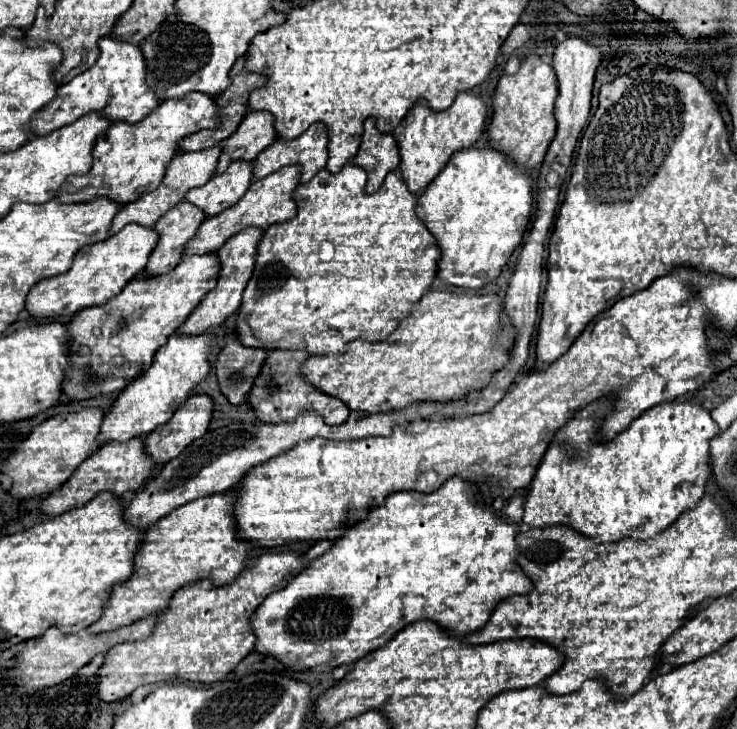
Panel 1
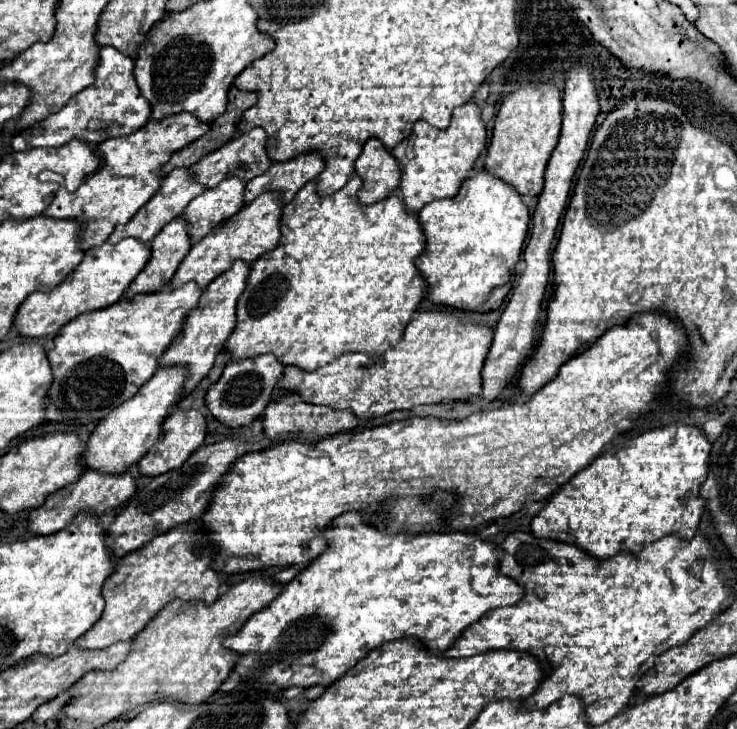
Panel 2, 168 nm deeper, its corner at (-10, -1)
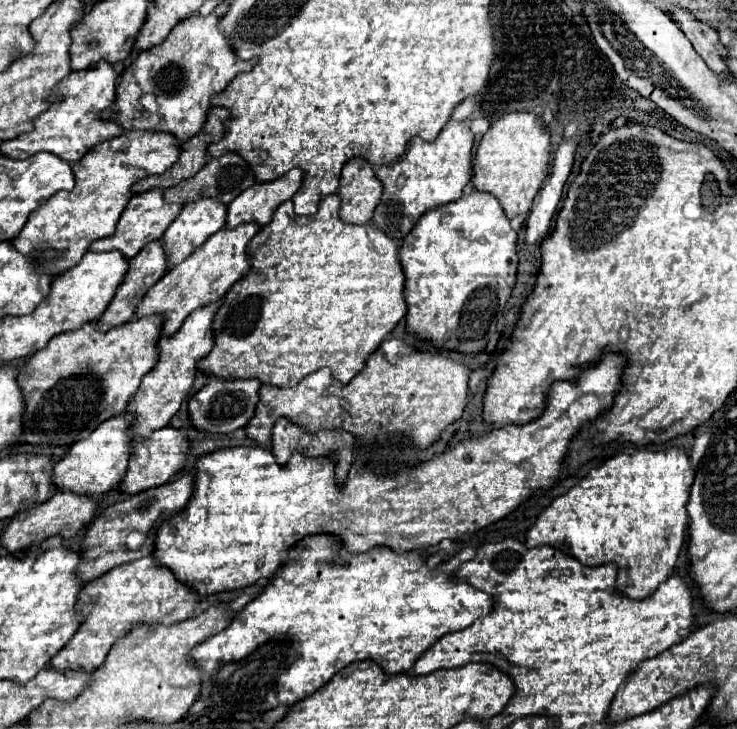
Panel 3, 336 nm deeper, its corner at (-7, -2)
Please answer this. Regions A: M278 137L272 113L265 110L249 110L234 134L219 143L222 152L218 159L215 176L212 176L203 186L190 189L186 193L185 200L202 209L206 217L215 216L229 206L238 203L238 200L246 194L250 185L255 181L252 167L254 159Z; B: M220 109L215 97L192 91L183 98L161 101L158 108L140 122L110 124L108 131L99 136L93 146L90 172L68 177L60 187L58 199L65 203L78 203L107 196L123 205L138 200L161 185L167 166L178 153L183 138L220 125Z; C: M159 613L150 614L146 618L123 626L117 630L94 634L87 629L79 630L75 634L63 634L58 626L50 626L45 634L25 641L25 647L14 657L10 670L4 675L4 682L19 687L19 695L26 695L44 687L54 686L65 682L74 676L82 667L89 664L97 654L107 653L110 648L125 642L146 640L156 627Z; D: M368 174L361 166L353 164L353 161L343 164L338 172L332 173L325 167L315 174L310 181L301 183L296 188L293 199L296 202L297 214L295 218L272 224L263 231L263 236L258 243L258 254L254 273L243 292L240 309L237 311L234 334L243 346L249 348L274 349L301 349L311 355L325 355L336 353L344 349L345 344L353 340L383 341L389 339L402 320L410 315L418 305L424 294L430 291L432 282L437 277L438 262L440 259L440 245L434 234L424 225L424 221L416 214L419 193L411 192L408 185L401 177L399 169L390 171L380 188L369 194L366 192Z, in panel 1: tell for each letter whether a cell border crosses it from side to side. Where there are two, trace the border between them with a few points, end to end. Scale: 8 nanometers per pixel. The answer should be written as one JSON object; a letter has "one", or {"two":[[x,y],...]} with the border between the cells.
{"A":{"two":[[252,162],[246,159],[237,159],[232,161],[221,173],[215,174]]},"B":"one","C":"one","D":"one"}

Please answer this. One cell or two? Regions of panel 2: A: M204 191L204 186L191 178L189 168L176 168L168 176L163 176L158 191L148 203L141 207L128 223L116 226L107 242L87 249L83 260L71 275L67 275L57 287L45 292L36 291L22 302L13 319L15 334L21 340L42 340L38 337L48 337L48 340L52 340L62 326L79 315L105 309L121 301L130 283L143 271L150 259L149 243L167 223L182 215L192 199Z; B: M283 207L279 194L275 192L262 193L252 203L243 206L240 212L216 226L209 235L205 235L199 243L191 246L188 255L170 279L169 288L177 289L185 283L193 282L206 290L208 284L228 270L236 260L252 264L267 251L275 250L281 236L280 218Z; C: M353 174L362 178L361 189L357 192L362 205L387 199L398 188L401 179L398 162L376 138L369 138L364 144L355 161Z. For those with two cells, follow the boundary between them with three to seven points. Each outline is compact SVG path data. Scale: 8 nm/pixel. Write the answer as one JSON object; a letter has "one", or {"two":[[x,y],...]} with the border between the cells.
{"A":{"two":[[107,242],[114,243],[127,236],[131,236],[148,244]]},"B":"one","C":"one"}

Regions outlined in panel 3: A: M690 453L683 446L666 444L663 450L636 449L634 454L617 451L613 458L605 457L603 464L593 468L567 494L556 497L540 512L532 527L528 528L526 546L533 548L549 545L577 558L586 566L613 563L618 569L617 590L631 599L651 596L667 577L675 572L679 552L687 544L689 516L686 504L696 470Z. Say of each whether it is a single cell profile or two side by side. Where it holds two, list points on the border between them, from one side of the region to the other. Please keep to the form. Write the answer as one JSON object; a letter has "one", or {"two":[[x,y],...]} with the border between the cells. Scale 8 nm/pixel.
{"A":"one"}

